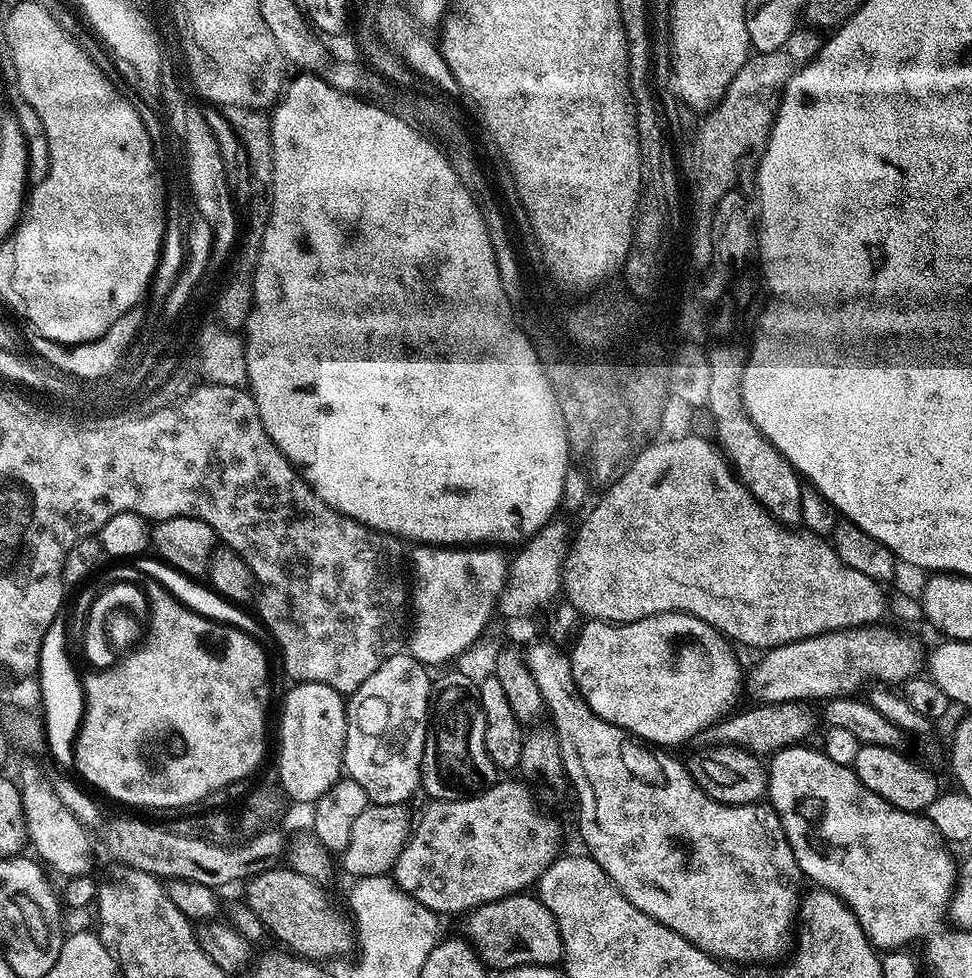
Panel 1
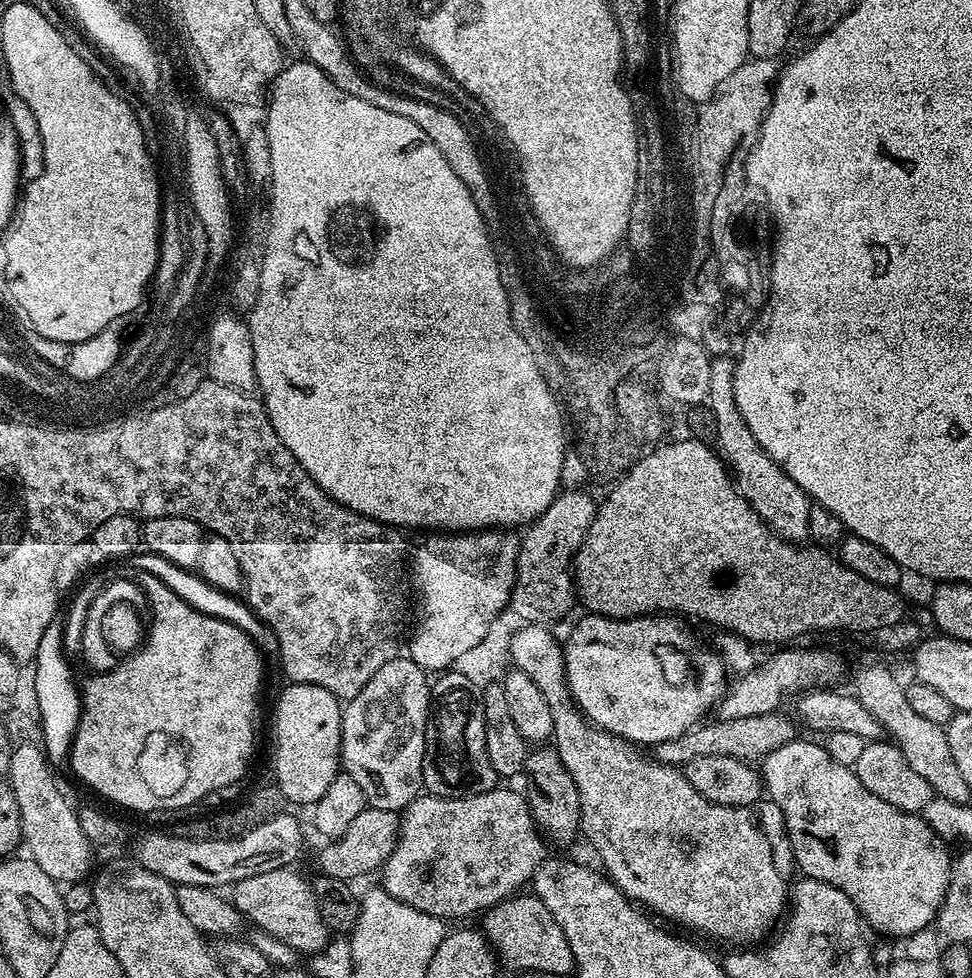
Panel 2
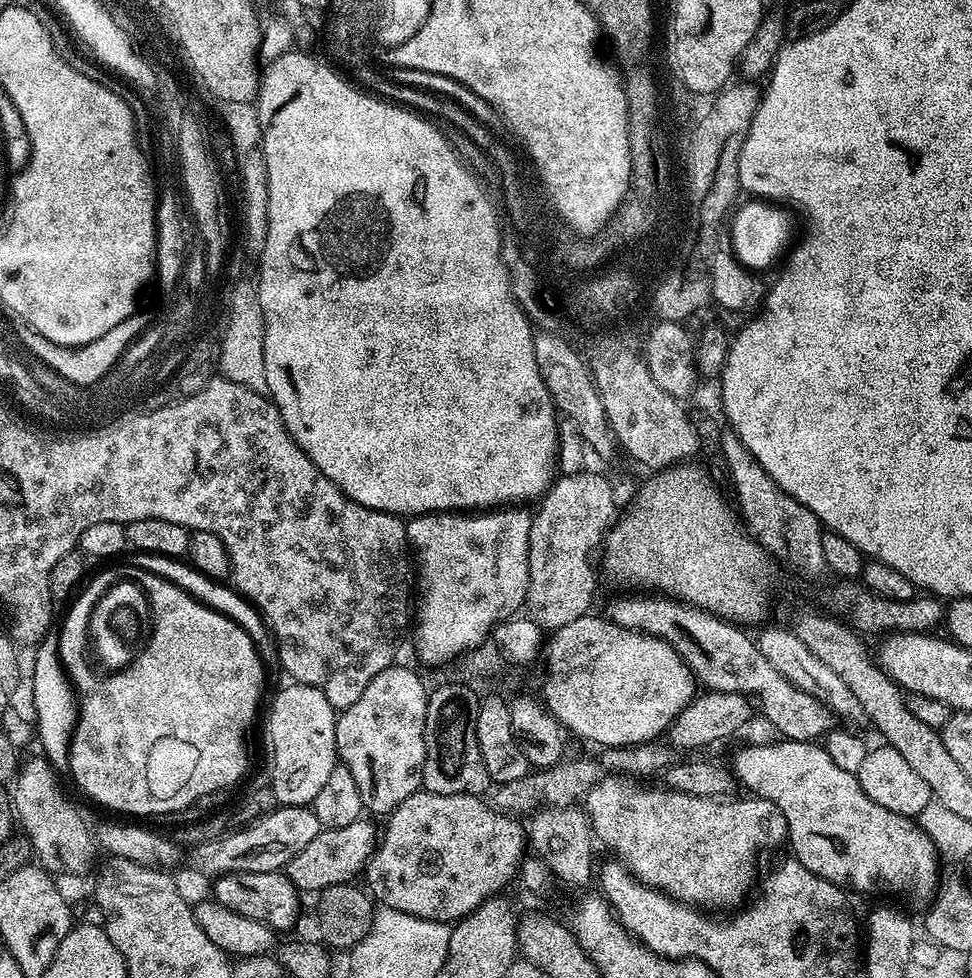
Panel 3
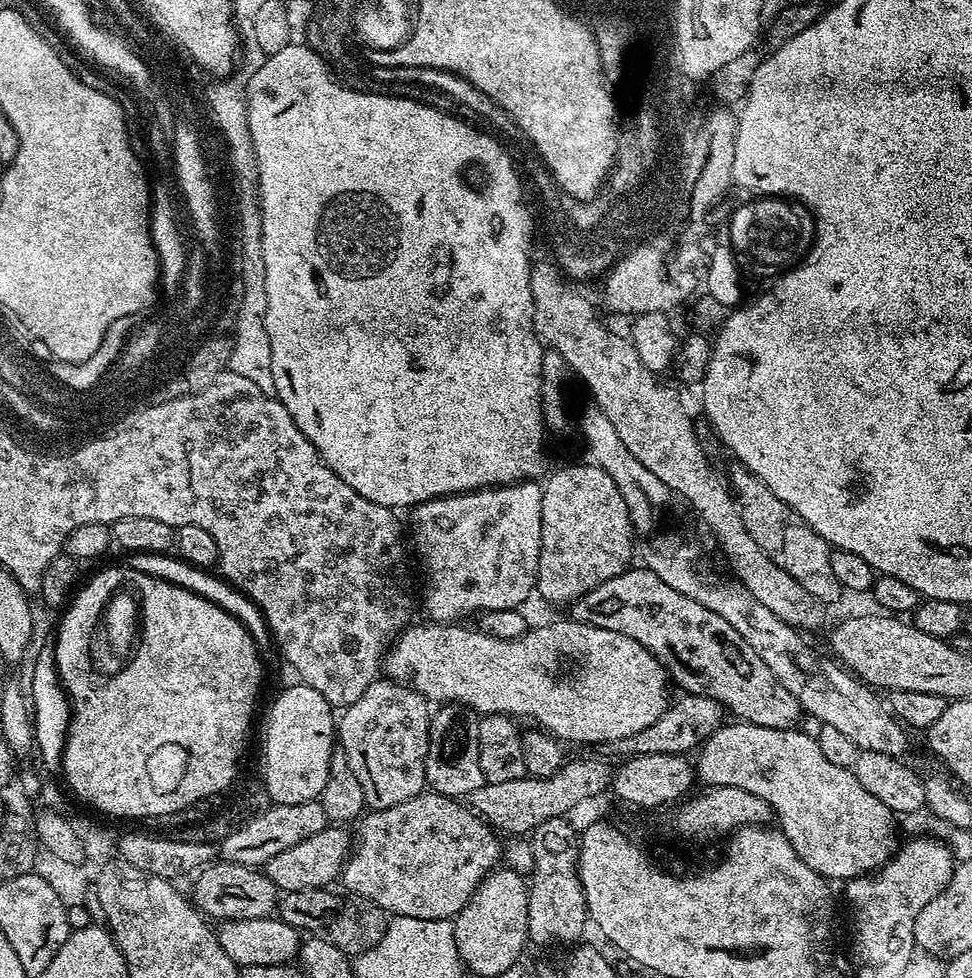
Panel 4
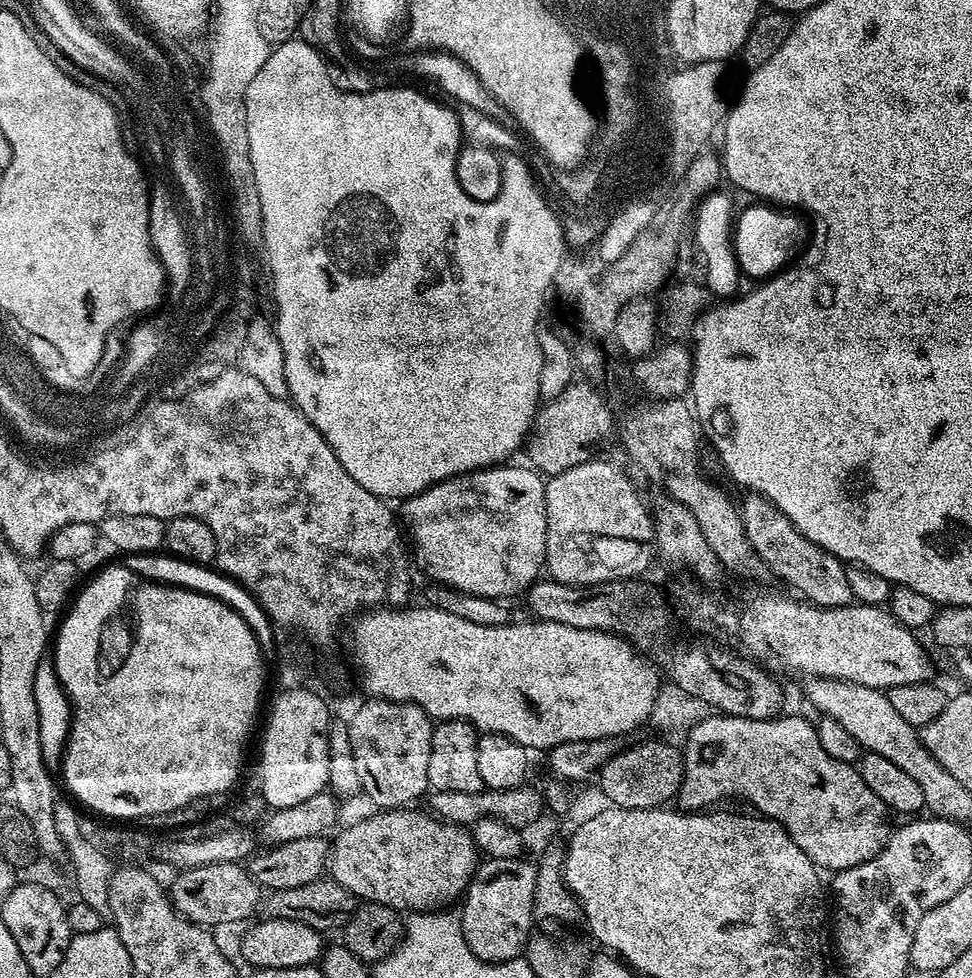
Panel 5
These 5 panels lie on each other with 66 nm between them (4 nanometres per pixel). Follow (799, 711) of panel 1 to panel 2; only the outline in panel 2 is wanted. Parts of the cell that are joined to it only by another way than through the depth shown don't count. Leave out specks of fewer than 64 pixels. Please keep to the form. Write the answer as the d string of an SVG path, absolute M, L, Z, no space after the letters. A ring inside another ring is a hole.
M783 711L754 714L750 718L734 720L719 719L716 724L703 723L690 732L683 732L678 738L654 745L654 758L660 764L669 764L671 768L683 769L694 758L718 754L719 756L733 756L739 760L749 762L763 761L774 750L782 750L792 740L797 739L798 724L791 715L783 716Z

